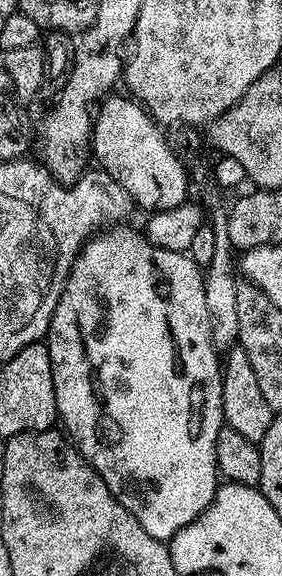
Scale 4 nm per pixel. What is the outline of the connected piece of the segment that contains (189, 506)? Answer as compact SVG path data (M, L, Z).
M117 223L104 230L105 237L94 235L85 242L81 254L69 272L69 281L63 295L59 295L52 323L49 327L47 344L51 355L53 382L55 383L55 403L57 415L64 432L68 434L77 450L95 467L95 471L107 483L107 487L139 519L143 531L155 539L168 542L183 527L195 520L206 509L219 488L219 474L215 459L215 443L224 422L223 391L221 390L222 362L219 351L211 339L211 319L207 319L207 295L202 266L196 265L192 257L184 253L167 251L155 247L140 228L132 229L129 223Z

